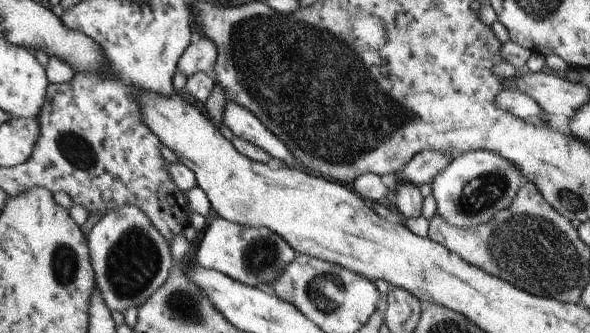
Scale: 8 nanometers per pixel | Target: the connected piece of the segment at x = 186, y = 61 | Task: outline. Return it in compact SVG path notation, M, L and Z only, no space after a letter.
M196 36L187 51L181 56L180 70L187 78L203 72L212 74L215 65L215 45L205 36Z

